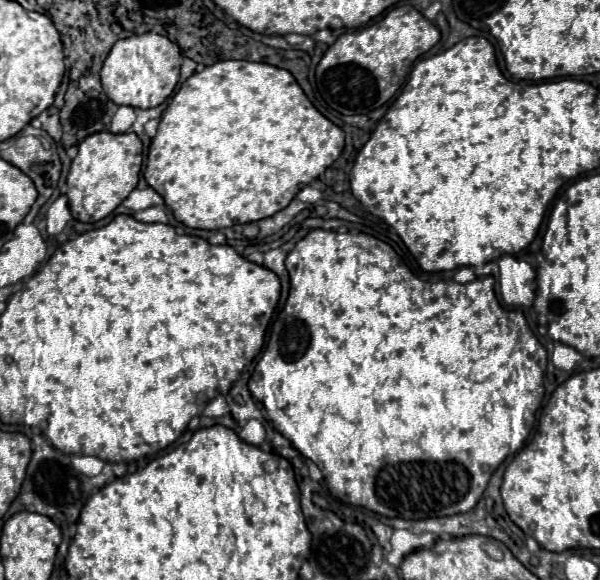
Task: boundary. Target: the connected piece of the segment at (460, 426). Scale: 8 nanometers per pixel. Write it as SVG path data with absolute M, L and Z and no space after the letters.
M313 229L293 247L285 263L291 277L289 297L271 325L263 357L255 365L249 379L251 395L263 403L275 429L287 437L301 455L311 459L323 471L329 491L349 505L401 519L443 517L473 509L483 495L479 489L487 487L493 471L505 461L505 457L517 453L525 445L536 423L537 411L543 404L547 351L529 331L525 315L521 311L501 307L495 297L493 277L479 277L465 285L455 281L421 281L407 269L401 257L387 243L365 233L341 235L335 231Z

